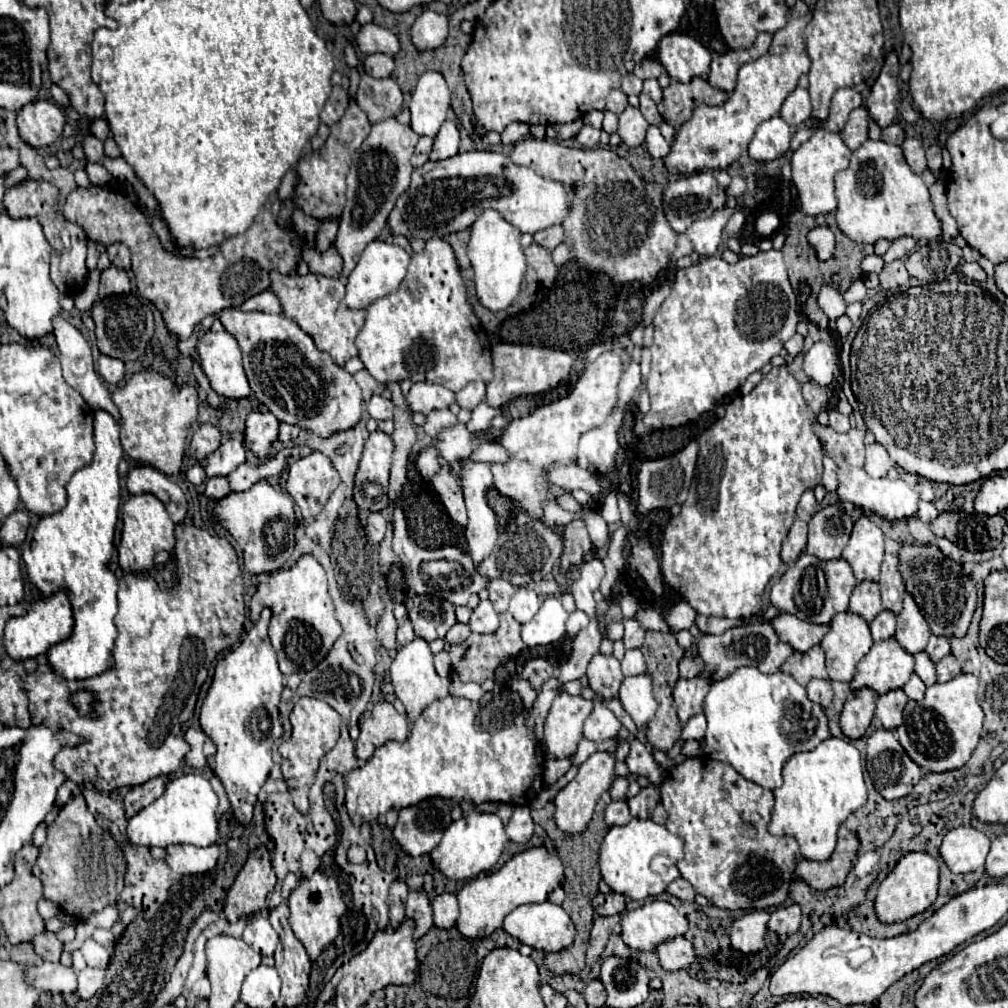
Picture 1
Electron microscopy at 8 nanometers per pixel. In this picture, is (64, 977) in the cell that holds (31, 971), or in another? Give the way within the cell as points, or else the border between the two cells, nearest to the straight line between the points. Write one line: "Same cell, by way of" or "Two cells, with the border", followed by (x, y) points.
Same cell, by way of (48, 974)

